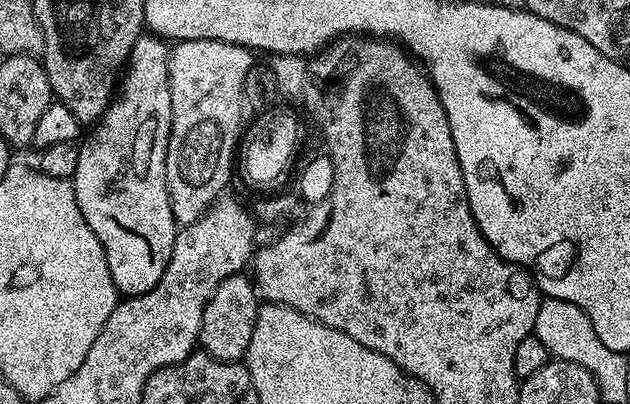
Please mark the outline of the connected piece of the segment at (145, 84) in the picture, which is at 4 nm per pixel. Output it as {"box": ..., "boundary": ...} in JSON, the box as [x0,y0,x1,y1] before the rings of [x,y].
{"box":[74,35,178,295],"boundary":[[[142,35],[136,40],[132,53],[126,62],[126,68],[123,70],[122,80],[119,82],[118,92],[115,94],[114,100],[109,104],[107,111],[104,112],[104,116],[100,118],[98,124],[93,128],[97,129],[89,135],[88,142],[83,142],[80,145],[80,154],[78,155],[78,167],[76,168],[74,178],[76,202],[86,219],[86,223],[90,227],[90,231],[94,231],[94,235],[102,243],[104,254],[108,260],[108,270],[112,276],[112,284],[124,295],[148,293],[160,282],[172,258],[172,248],[176,242],[178,232],[178,222],[172,213],[172,197],[168,193],[167,181],[167,147],[168,138],[171,135],[171,93],[168,86],[169,52],[169,46],[155,35]]]}

